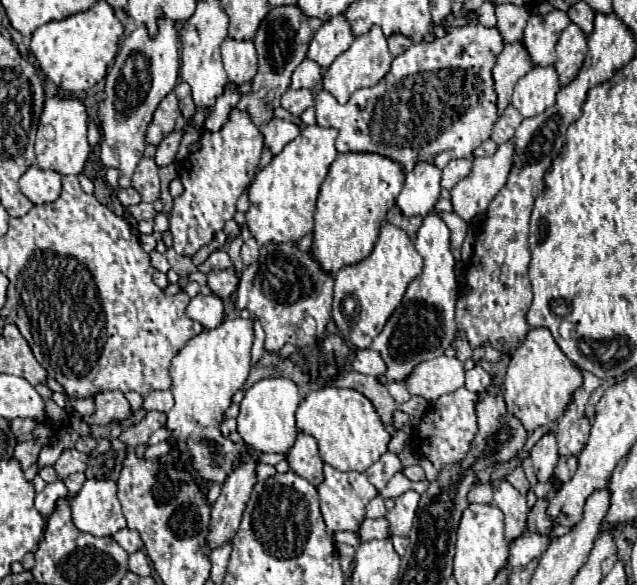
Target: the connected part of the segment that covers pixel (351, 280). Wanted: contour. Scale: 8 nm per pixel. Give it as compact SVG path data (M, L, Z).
M384 224L372 254L354 266L342 268L334 278L332 320L346 344L350 348L368 348L400 304L408 284L420 274L422 256L416 252L408 234L394 224Z

